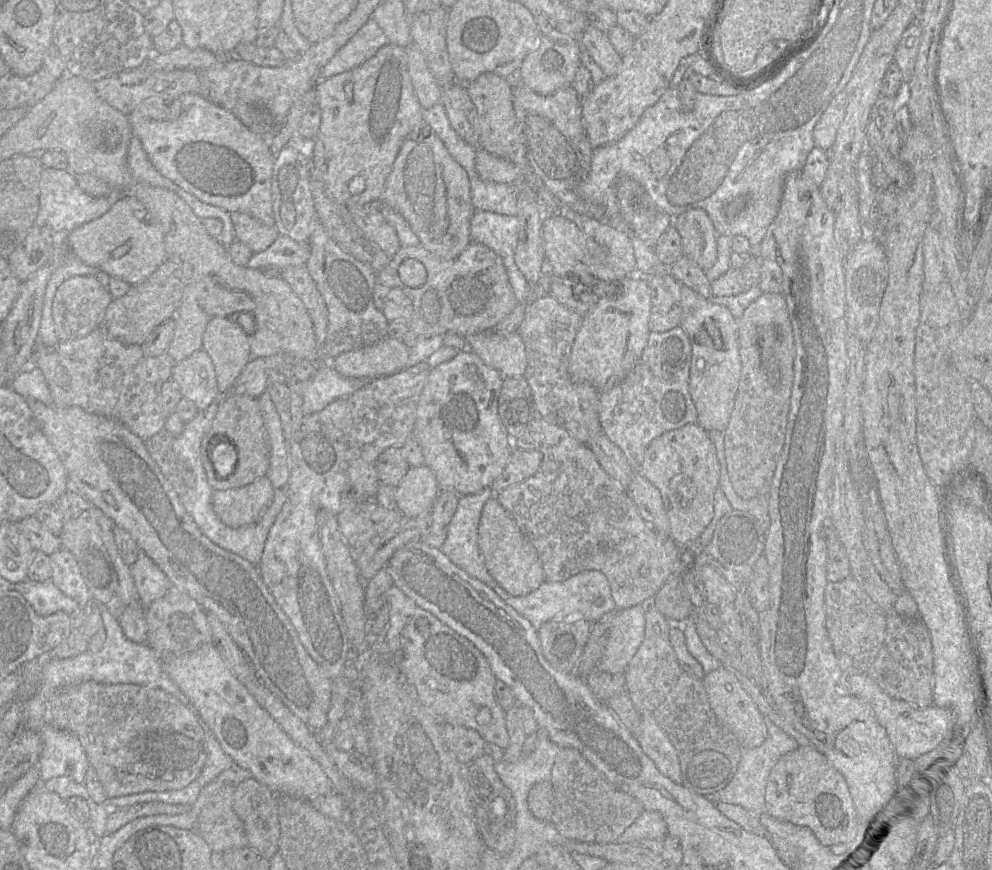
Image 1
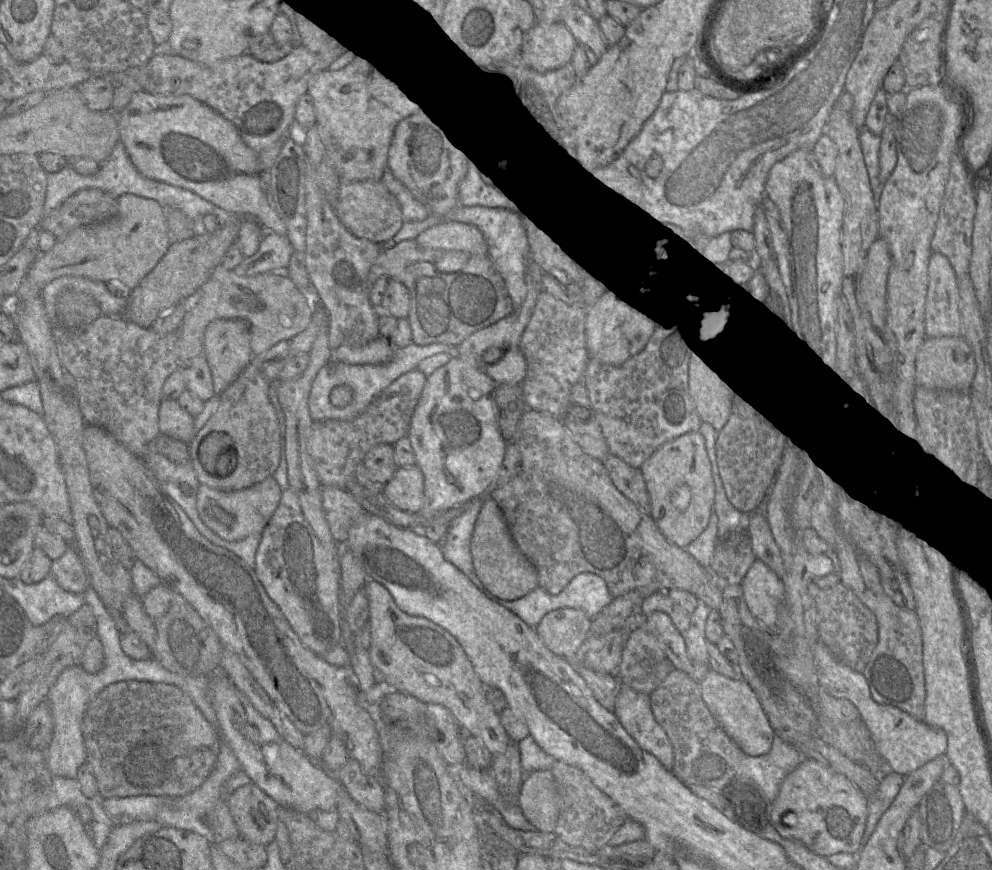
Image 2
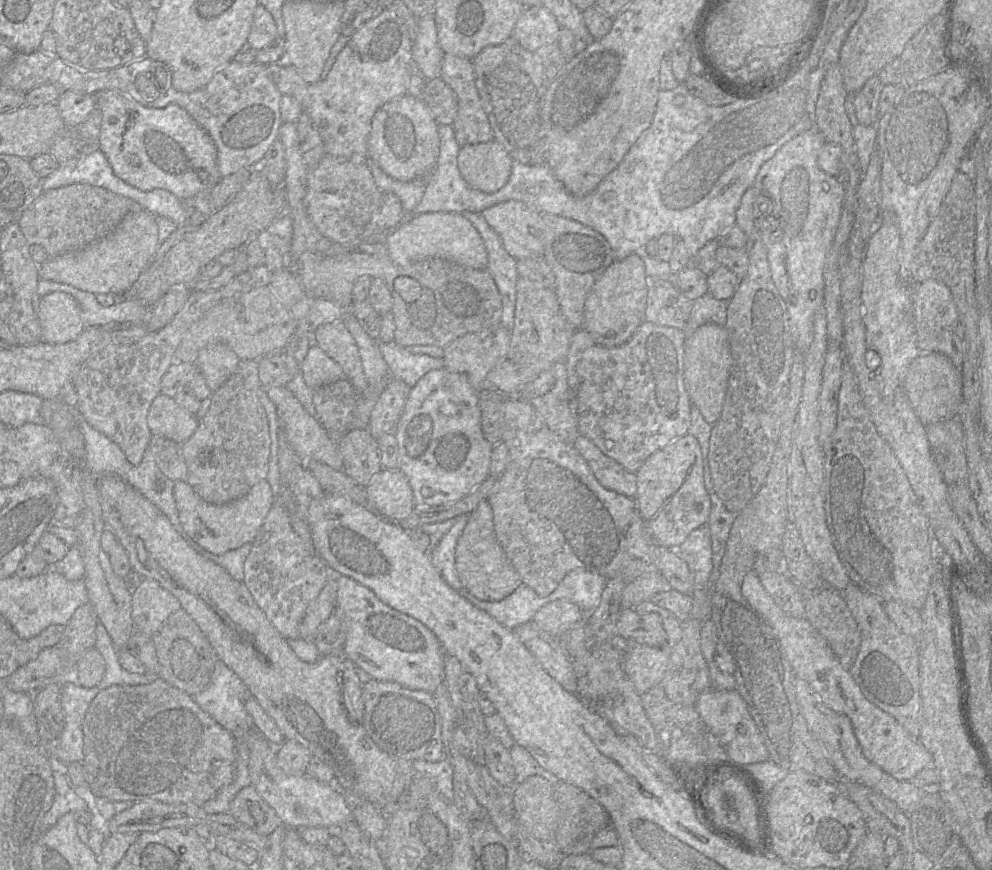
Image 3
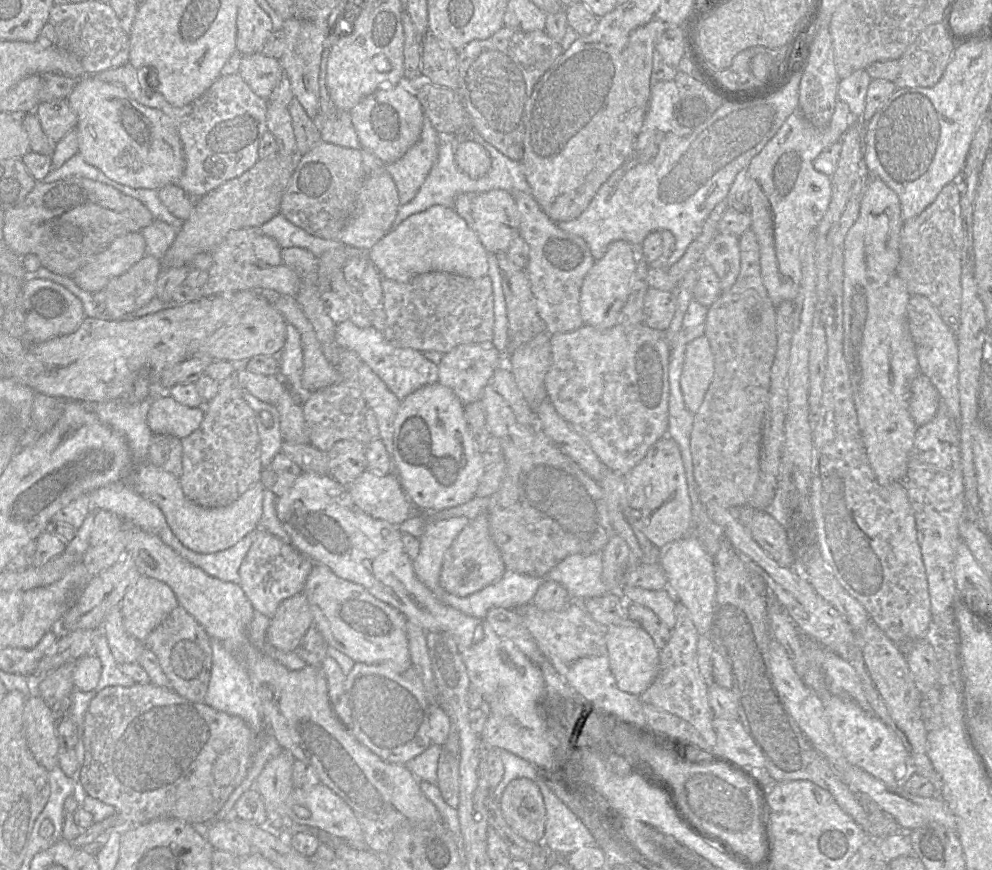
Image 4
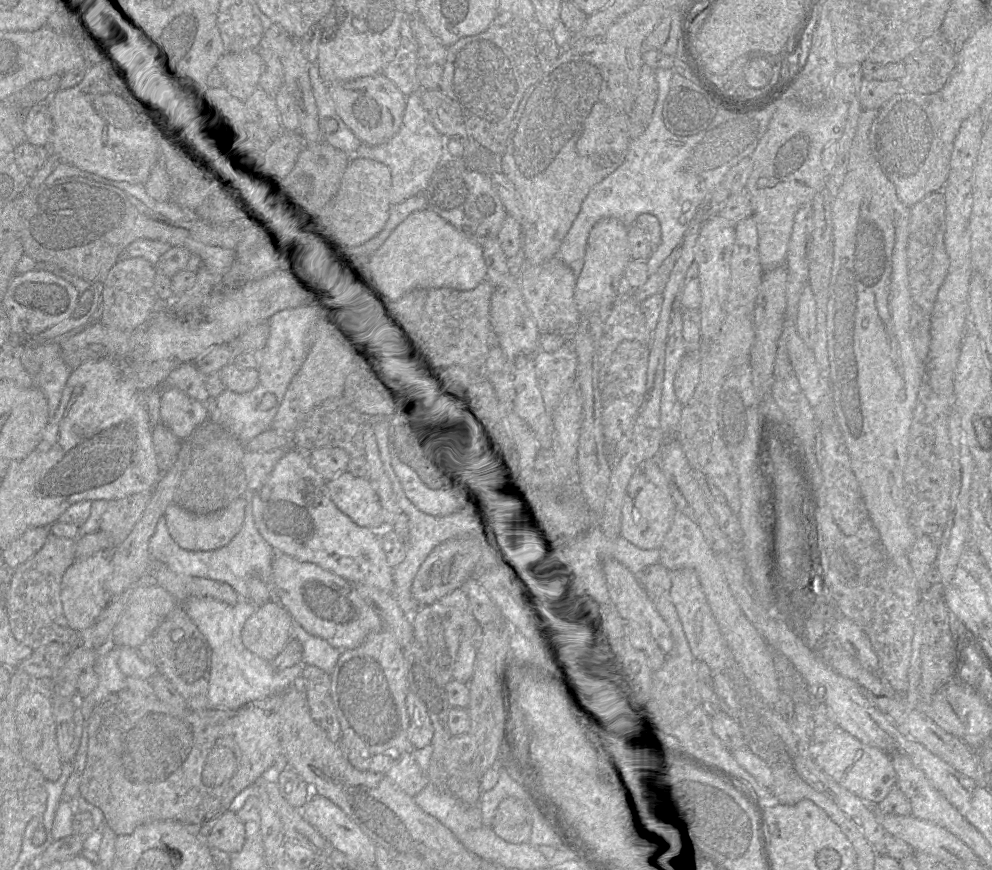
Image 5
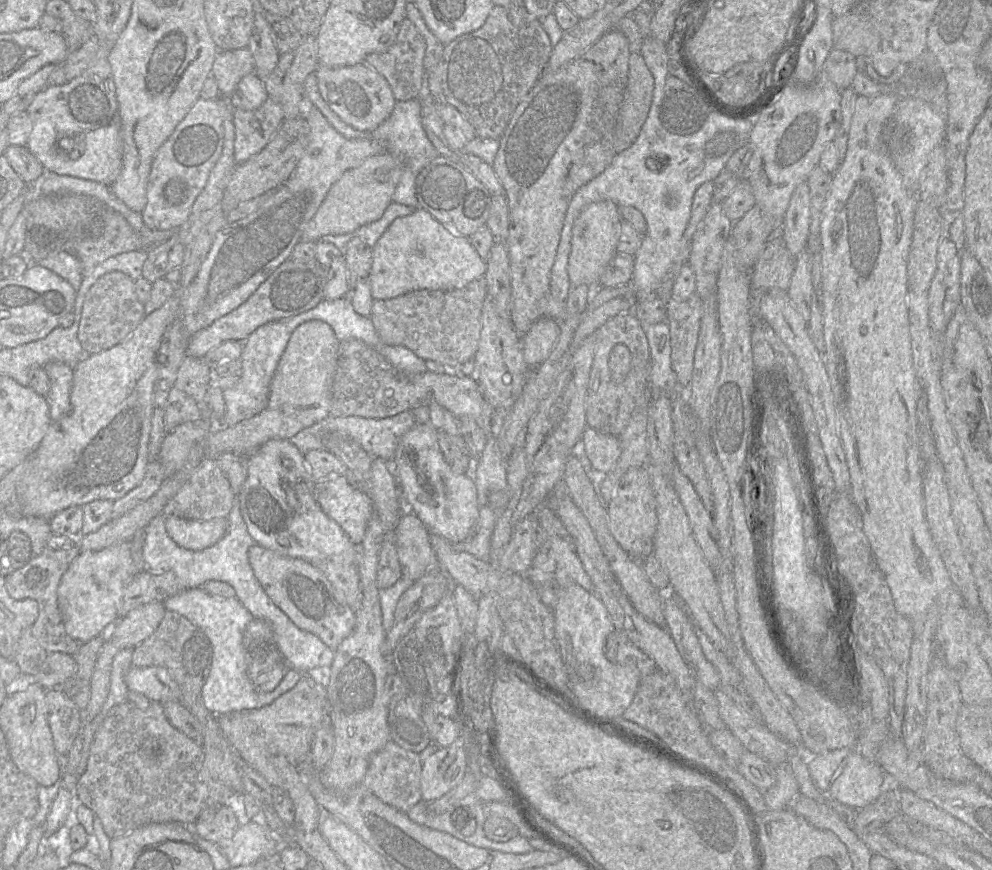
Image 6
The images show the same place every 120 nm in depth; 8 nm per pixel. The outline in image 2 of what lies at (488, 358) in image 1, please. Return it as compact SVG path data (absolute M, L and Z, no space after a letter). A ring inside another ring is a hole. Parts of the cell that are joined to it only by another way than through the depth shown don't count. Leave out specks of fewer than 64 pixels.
M519 346L514 347L514 348L507 348L506 351L504 348L496 348L496 349L503 349L500 352L501 357L494 364L483 365L485 373L488 376L490 376L497 384L501 384L501 383L506 383L506 384L511 384L511 385L522 384L522 382L524 381L524 379L526 377L527 363L526 363L526 359L524 357L523 353L521 352Z

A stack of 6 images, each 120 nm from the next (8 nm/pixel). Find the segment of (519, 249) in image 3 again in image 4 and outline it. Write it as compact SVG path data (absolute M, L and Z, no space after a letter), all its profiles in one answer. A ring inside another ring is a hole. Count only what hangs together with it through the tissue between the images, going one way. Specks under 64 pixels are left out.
M506 190L461 194L456 198L453 208L477 234L488 252L506 253L511 242L520 236L519 211L512 194Z

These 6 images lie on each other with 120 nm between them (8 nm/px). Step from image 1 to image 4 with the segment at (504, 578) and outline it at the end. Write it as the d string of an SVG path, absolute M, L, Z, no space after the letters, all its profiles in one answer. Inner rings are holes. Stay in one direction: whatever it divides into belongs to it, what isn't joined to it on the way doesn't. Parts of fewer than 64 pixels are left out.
M482 513L469 521L446 550L439 582L448 593L464 597L497 582L505 571L505 564L489 532L488 514Z

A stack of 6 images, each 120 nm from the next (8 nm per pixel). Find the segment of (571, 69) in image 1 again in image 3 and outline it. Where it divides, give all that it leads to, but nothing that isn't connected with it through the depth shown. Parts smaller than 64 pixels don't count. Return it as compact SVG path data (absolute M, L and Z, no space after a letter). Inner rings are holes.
M542 5L525 8L513 29L512 36L526 50L535 51L558 43L562 27Z

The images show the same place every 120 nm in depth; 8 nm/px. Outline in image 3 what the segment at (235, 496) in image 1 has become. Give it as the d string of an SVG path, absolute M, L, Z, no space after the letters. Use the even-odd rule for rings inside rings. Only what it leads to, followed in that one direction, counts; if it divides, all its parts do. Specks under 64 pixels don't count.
M266 480L256 483L243 497L223 505L206 502L186 481L175 481L173 494L185 532L194 538L199 546L215 555L251 543L276 498Z

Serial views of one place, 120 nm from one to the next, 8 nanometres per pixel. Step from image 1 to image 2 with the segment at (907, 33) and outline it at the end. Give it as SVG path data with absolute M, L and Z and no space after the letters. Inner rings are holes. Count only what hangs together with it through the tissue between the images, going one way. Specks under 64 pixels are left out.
M929 16L908 35L899 55L899 61L902 63L906 75L906 88L934 84L939 67L940 20L940 16Z

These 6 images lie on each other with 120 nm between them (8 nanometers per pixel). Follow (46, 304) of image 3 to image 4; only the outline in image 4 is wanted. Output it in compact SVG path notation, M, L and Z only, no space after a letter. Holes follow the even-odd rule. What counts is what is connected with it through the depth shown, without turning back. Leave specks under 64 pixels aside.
M28 277L22 283L22 303L25 312L26 337L33 342L75 332L85 318L81 301L64 286L48 279Z

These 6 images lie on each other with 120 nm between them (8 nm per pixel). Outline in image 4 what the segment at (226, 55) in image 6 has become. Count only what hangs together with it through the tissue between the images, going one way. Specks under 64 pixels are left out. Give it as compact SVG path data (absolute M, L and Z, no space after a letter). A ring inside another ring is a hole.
M262 52L242 56L238 74L256 95L264 99L269 99L274 87L285 76L280 60Z

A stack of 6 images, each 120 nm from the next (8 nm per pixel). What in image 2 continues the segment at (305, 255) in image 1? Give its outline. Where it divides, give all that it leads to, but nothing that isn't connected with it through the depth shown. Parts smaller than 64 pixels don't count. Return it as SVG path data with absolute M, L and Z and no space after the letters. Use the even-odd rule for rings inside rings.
M266 232L257 251L251 256L244 257L233 271L238 276L285 272L289 265L292 251L292 246L286 235Z

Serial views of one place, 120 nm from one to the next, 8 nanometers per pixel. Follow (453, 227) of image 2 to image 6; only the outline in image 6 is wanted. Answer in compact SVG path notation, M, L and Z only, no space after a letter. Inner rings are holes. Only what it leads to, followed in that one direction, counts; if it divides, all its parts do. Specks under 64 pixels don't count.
M417 208L410 215L396 218L393 223L388 227L388 229L384 232L384 234L380 237L380 239L376 242L375 246L373 247L372 268L368 280L371 287L371 294L374 300L390 299L416 290L449 290L462 288L469 284L475 278L484 276L485 272L486 262L480 257L478 252L472 246L468 237L452 235L447 230L447 228L445 228L444 225L437 221L429 212L422 208Z

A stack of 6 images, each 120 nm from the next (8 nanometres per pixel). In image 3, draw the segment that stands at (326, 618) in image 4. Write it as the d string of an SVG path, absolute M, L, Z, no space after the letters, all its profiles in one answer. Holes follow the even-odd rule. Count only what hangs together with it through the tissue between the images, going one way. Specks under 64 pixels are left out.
M346 576L337 577L334 611L341 611L346 639L343 652L347 659L372 679L392 681L411 690L433 694L445 677L446 652L434 633L420 621L392 609L375 593Z

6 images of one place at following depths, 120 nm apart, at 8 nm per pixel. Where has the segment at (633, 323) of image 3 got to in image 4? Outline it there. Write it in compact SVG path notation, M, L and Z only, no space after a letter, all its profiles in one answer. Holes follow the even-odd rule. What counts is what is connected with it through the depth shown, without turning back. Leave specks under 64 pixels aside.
M624 240L610 243L603 255L586 274L579 297L583 323L596 329L610 329L618 324L619 314L629 296L638 265L637 249Z

